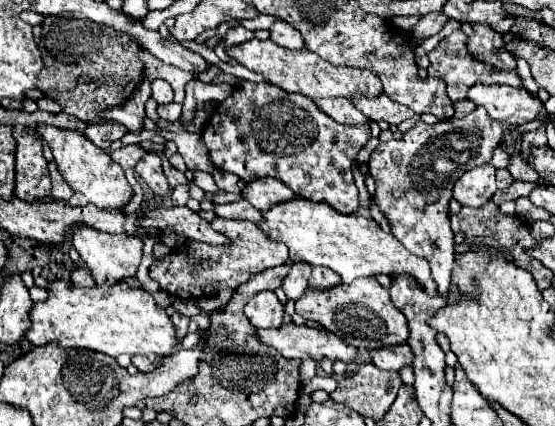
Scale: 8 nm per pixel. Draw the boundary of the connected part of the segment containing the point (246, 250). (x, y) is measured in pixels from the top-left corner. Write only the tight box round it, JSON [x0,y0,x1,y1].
[150,218,289,300]

